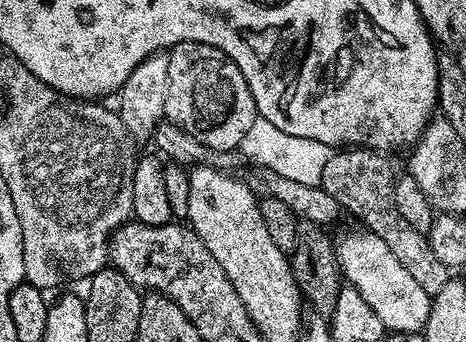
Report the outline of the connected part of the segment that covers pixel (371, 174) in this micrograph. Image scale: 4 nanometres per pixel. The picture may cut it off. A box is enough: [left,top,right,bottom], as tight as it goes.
[323,147,449,296]

